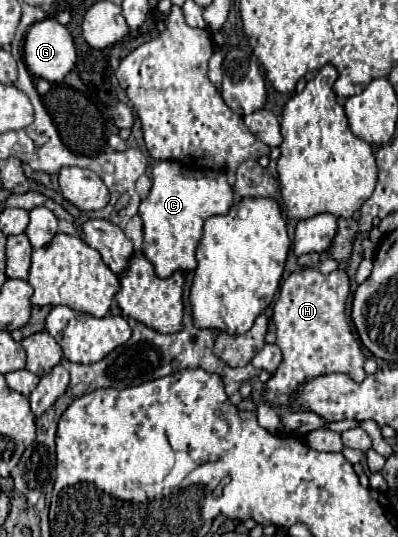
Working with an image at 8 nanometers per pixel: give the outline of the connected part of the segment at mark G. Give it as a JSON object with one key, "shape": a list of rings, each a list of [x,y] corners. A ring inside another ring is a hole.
{"shape":[[[45,18],[29,28],[23,52],[27,68],[47,82],[63,82],[77,62],[71,34],[55,18]]]}

